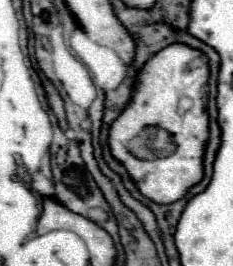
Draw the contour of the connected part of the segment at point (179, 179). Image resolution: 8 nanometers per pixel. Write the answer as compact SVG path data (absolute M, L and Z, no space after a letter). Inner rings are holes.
M181 43L165 47L137 71L131 101L109 127L107 143L113 159L117 159L127 169L139 193L151 199L153 203L159 205L175 203L187 193L191 185L199 183L203 177L201 155L209 137L209 125L207 125L209 117L205 111L207 93L209 93L207 81L209 81L209 67L207 67L207 57L203 53ZM147 125L161 127L173 135L177 143L173 155L153 161L141 161L129 153L127 149L129 139L135 137Z

